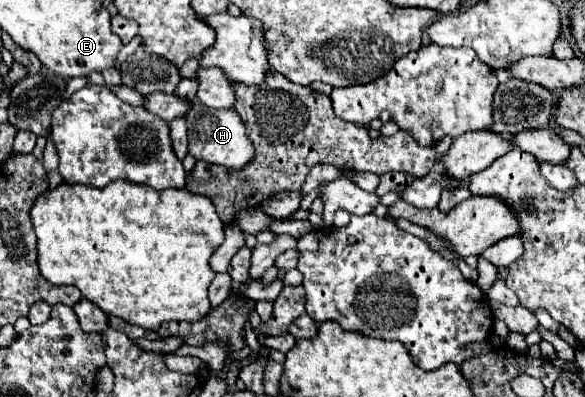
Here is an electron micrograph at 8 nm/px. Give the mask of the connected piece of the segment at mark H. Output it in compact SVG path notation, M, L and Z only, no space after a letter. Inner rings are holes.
M196 102L184 118L186 118L186 128L188 128L188 154L192 154L196 160L204 160L210 164L222 164L226 168L244 168L248 160L252 160L254 146L234 108L212 110Z

